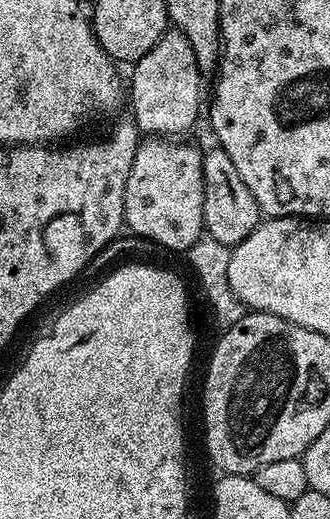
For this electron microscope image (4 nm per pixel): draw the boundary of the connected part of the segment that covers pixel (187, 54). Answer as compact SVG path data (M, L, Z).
M167 30L140 58L132 65L134 72L128 76L128 108L132 113L134 125L139 133L150 138L182 138L186 131L198 120L198 107L203 107L202 80L204 74L196 66L196 54L184 34Z

